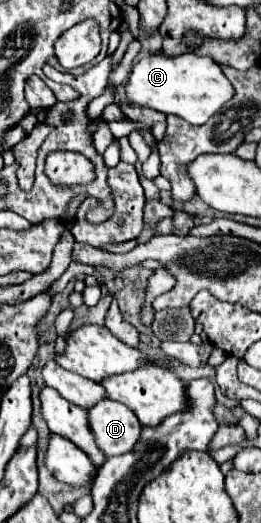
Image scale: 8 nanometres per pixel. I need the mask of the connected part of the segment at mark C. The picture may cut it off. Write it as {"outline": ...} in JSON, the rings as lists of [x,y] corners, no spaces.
{"outline":[[[185,53],[177,57],[149,55],[139,59],[125,83],[125,93],[131,105],[149,107],[165,115],[177,115],[191,125],[203,125],[233,97],[233,87],[215,61],[195,53]]]}

